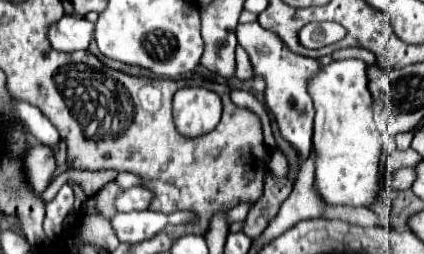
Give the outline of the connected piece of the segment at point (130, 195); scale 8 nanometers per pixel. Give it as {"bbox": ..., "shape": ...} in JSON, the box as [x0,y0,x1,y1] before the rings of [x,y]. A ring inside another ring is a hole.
{"bbox":[114,186,152,212],"shape":[[[134,186],[128,190],[122,190],[116,196],[114,206],[118,208],[118,212],[132,212],[132,210],[146,210],[148,204],[152,200],[152,192],[144,190],[144,186]]]}

